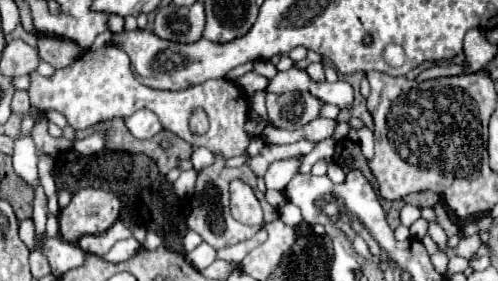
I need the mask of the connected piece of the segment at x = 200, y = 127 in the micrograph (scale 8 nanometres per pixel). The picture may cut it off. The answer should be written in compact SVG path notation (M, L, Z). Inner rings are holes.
M202 110L194 112L194 118L190 118L190 128L194 130L194 134L204 134L208 130L206 114L202 114Z

